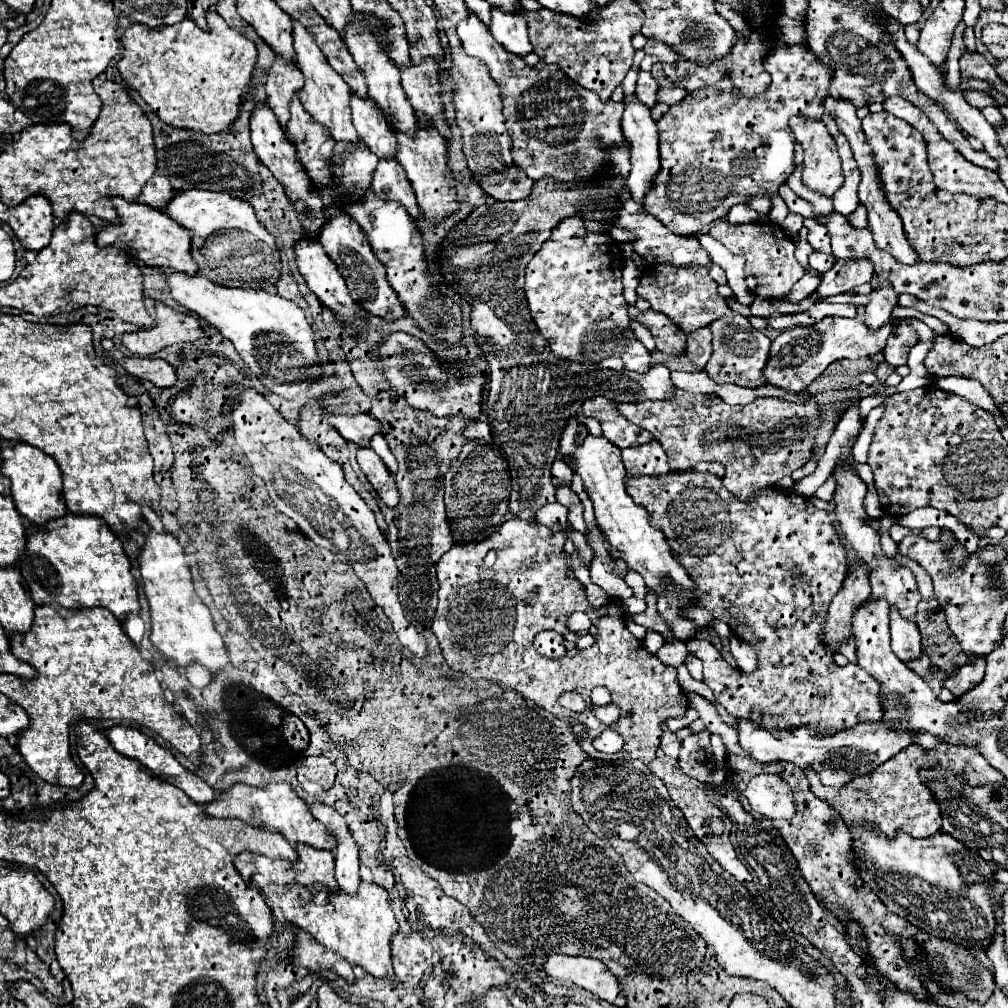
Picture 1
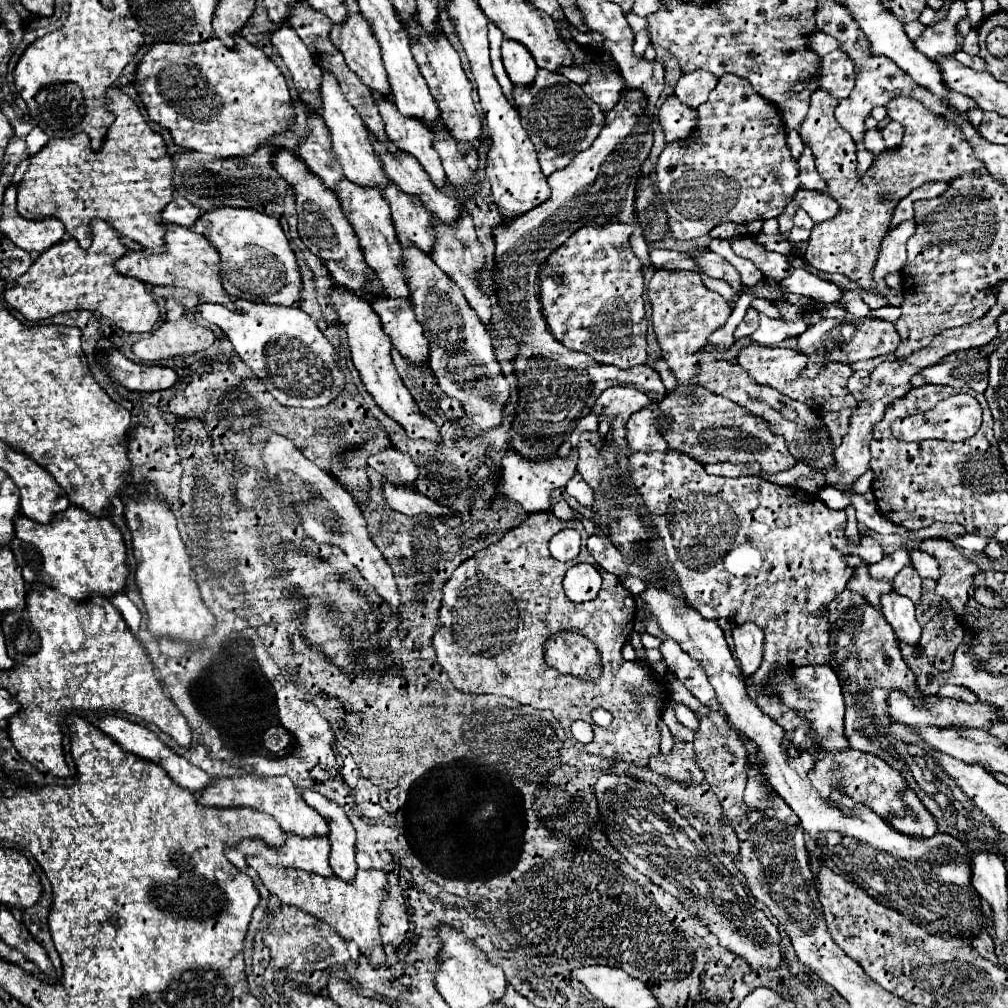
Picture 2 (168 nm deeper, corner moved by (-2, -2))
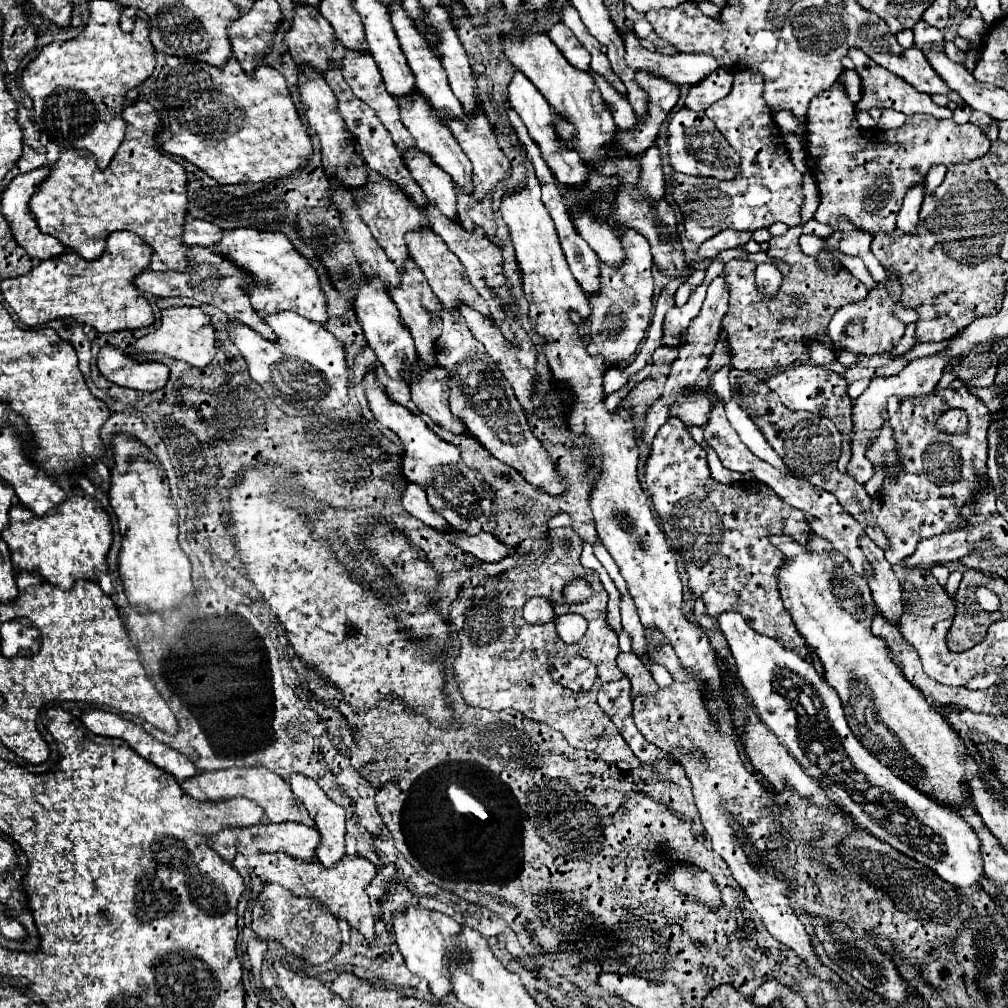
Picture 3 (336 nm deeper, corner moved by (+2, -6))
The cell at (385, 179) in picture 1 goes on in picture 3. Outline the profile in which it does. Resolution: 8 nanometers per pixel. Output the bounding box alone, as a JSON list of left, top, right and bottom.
[406,227,492,319]

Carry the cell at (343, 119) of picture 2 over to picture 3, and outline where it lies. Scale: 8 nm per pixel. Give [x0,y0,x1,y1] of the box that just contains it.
[354,167,422,267]

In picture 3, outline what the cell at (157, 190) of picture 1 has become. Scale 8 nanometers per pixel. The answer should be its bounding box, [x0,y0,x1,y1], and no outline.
[184,219,222,247]

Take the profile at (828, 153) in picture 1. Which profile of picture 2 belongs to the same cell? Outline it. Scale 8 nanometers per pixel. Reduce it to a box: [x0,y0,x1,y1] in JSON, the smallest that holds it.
[798,91,984,291]

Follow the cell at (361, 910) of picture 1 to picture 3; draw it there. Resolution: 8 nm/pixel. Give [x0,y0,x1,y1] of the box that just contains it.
[242,847,376,943]

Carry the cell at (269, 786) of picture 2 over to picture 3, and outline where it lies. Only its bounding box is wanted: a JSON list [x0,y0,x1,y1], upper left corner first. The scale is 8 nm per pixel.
[180,767,314,827]

